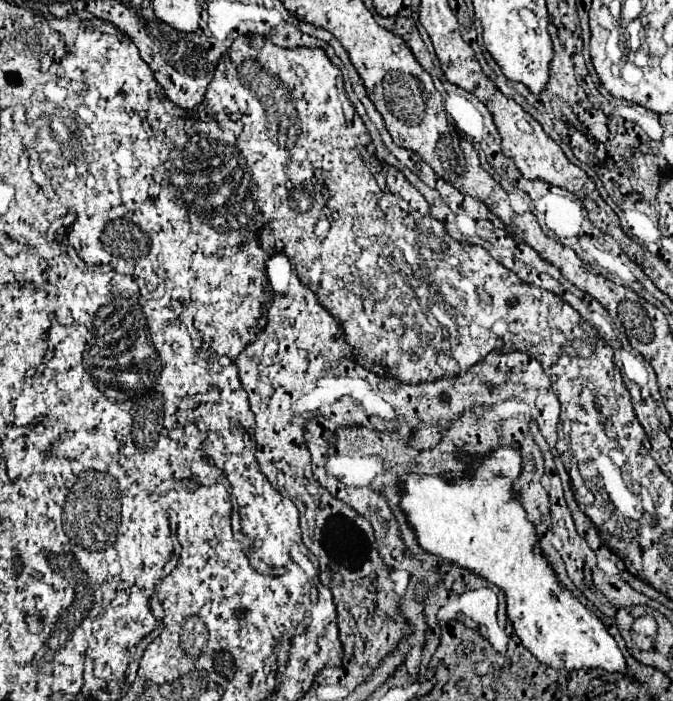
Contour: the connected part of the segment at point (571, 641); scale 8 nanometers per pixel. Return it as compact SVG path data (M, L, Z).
M499 447L491 455L481 457L473 463L473 475L469 479L461 477L455 481L447 481L435 475L415 475L415 473L403 475L401 507L407 513L411 525L415 527L417 541L425 551L441 557L443 561L471 569L505 591L507 615L515 627L517 637L541 663L567 671L583 667L625 671L625 659L615 639L609 635L605 625L571 595L571 591L559 585L557 577L553 575L553 569L549 567L547 559L539 549L535 527L525 519L525 511L519 499L511 499L511 479L517 477L519 473L521 473L521 455L513 447Z

